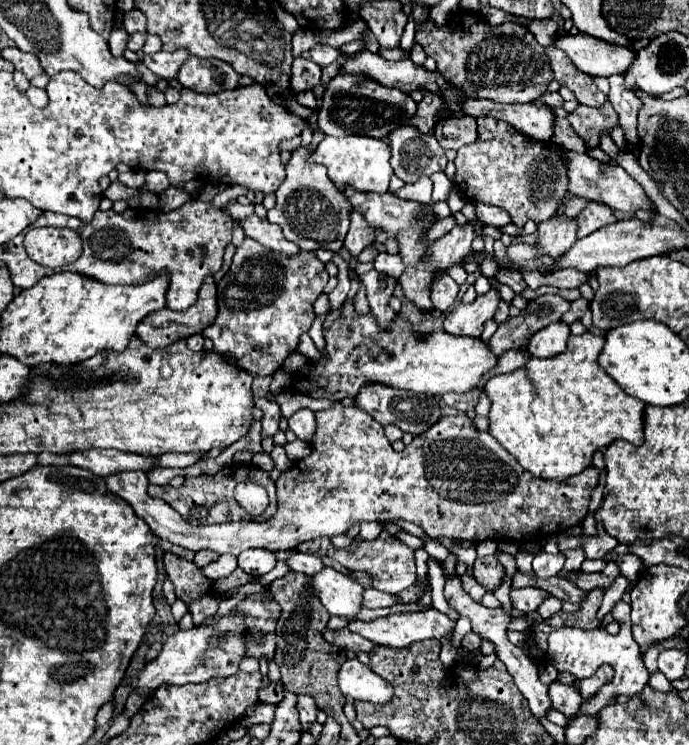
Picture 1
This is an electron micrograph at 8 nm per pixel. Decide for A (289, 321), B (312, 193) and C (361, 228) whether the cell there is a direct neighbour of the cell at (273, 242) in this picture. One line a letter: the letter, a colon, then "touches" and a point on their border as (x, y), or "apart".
A: touches (270, 248)
B: touches (282, 233)
C: apart

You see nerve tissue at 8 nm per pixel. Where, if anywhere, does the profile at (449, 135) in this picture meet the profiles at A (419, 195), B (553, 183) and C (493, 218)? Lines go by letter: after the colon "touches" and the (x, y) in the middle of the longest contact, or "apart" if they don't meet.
A: apart
B: touches (476, 135)
C: apart

